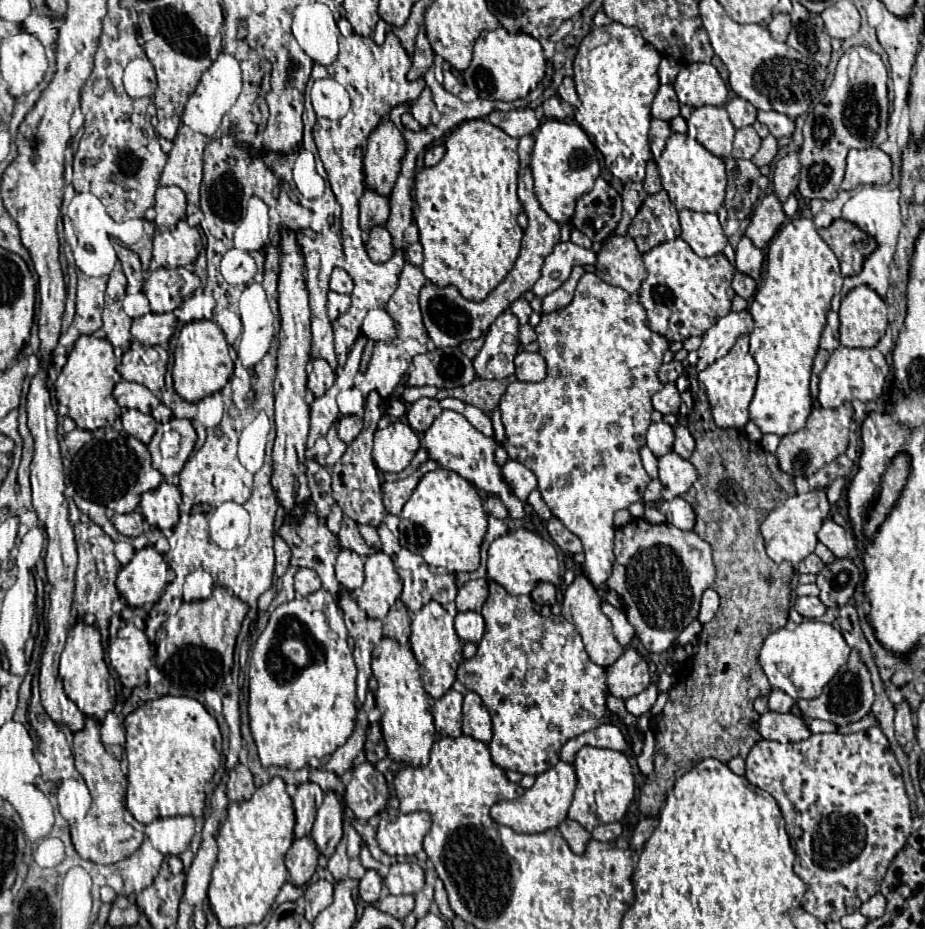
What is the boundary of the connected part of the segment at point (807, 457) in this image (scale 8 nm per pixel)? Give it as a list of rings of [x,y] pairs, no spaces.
[[[845,401],[843,405],[839,405],[836,409],[823,409],[817,407],[811,411],[805,429],[793,433],[793,435],[785,435],[777,447],[777,459],[779,459],[779,467],[781,471],[789,473],[789,475],[803,475],[803,477],[811,477],[815,471],[819,471],[823,465],[831,463],[833,459],[837,459],[839,455],[845,453],[847,443],[849,443],[850,425],[852,423],[852,401]]]

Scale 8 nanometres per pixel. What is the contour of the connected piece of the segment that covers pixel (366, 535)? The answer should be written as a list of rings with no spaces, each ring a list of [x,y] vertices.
[[[359,525],[359,531],[363,535],[363,539],[373,545],[373,547],[379,547],[379,535],[377,535],[377,529],[375,527],[369,527],[369,525]]]

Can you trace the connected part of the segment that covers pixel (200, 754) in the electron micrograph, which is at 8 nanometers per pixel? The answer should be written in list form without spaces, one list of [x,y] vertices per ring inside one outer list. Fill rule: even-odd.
[[[165,695],[155,701],[147,701],[125,717],[127,731],[127,761],[129,761],[129,785],[127,785],[127,809],[143,825],[149,825],[157,817],[191,815],[201,817],[205,811],[205,783],[222,766],[222,734],[217,721],[207,709],[193,697]]]

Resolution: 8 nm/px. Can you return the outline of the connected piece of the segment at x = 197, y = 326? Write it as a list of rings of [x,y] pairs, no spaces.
[[[193,321],[187,323],[177,341],[177,349],[173,353],[173,383],[175,391],[181,399],[189,403],[197,403],[199,399],[213,395],[225,387],[225,383],[233,375],[233,359],[229,355],[229,345],[225,341],[223,331],[215,321]]]

